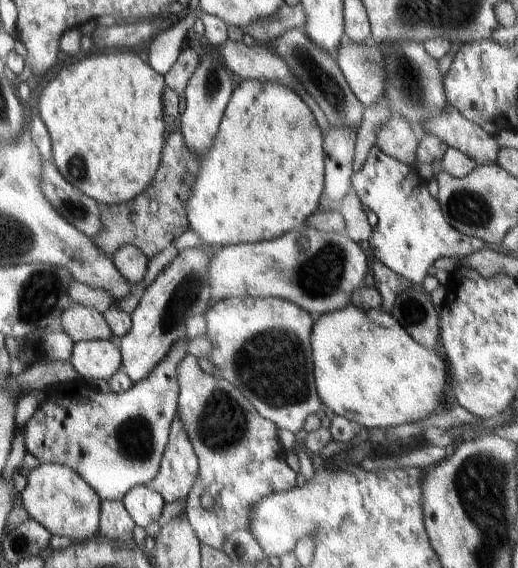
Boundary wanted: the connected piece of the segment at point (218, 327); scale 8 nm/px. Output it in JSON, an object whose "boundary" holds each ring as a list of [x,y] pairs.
{"boundary":[[[246,296],[242,298],[218,300],[214,305],[210,305],[210,308],[203,314],[203,317],[206,321],[206,337],[208,337],[208,339],[210,339],[210,343],[212,343],[212,353],[210,353],[206,359],[215,365],[216,377],[226,379],[226,382],[232,383],[232,385],[234,385],[236,389],[244,395],[245,399],[251,403],[254,410],[258,411],[258,414],[261,417],[264,417],[264,419],[268,419],[270,423],[274,423],[274,426],[278,430],[286,429],[295,436],[300,429],[303,429],[308,415],[316,414],[322,405],[315,389],[315,379],[313,377],[313,359],[310,341],[313,319],[311,316],[304,311],[304,309],[285,301],[284,299],[262,299]]]}

